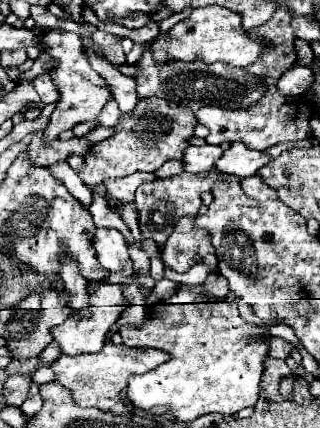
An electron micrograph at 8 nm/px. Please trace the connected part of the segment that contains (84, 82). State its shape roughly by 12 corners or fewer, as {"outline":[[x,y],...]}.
{"outline":[[49,33],[41,51],[61,93],[45,129],[57,139],[95,119],[111,89],[91,71],[79,35]]}

